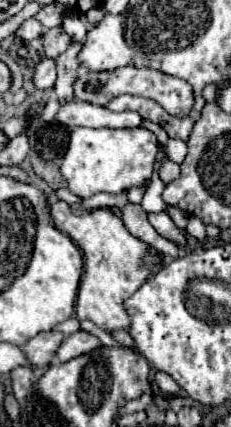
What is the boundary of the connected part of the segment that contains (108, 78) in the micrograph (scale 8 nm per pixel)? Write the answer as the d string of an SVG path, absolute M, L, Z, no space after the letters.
M126 65L126 67L114 69L114 71L100 71L100 73L86 71L86 73L80 73L80 77L74 83L76 99L88 101L88 103L94 103L94 105L108 105L114 97L118 97L122 93L142 95L142 97L154 99L158 105L162 105L174 117L186 117L190 113L190 109L194 107L192 87L184 79L178 79L178 77L172 77L172 75L166 75L162 71L148 69L148 67L138 69L138 67L132 67L132 65Z

